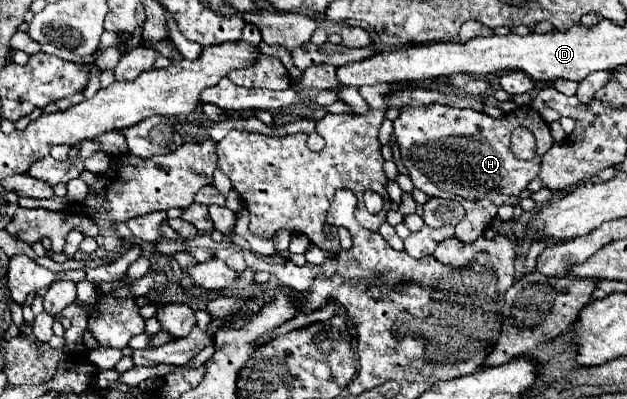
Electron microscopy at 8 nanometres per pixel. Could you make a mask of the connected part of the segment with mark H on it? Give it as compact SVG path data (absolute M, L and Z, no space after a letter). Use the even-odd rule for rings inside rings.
M429 104L419 108L403 106L399 110L399 116L393 120L393 128L395 128L395 140L401 148L401 160L409 170L409 178L413 180L413 186L425 192L427 196L457 200L465 208L465 218L455 228L455 236L463 242L477 240L485 232L485 228L489 228L501 204L511 204L511 206L519 204L519 194L539 174L541 158L553 146L553 136L549 132L547 122L531 106L519 106L513 110L513 114L507 114L503 118L491 118L485 112L461 110L443 104ZM517 126L527 126L537 138L537 156L533 160L519 160L509 150L509 136Z

